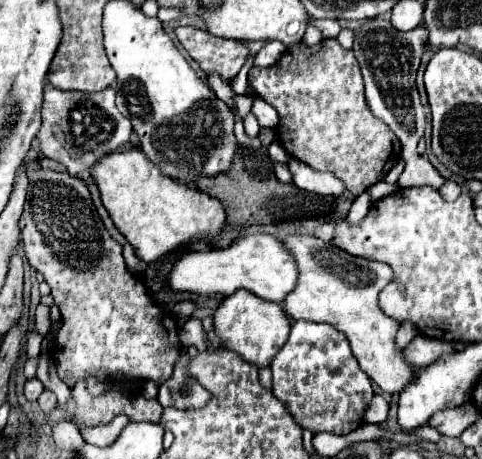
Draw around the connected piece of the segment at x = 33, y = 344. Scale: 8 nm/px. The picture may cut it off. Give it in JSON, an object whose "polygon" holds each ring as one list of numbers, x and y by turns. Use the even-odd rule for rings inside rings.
{"polygon":[[30,328,26,342,26,358,36,358,40,354,40,344,42,344,42,336,36,334,34,328]]}

